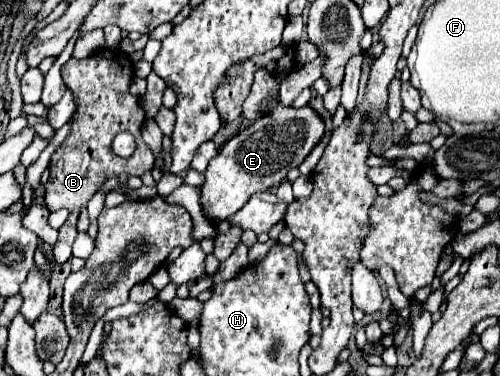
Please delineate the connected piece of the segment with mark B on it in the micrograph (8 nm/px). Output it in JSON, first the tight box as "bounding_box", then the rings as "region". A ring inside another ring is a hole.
{"bounding_box":[45,49,155,263],"region":[[[101,49],[91,57],[75,59],[71,57],[63,67],[61,75],[65,81],[65,87],[73,93],[75,101],[75,113],[71,119],[71,131],[61,143],[61,147],[51,155],[49,161],[49,181],[45,183],[45,203],[49,211],[57,211],[65,207],[69,211],[69,219],[59,229],[59,239],[55,243],[55,261],[65,263],[71,259],[71,247],[77,237],[77,217],[83,207],[87,207],[87,201],[97,193],[101,183],[107,177],[127,173],[141,177],[145,171],[151,171],[155,165],[153,151],[143,143],[141,139],[141,127],[145,121],[141,99],[131,95],[131,79],[133,79],[133,61],[127,53],[119,49]],[[129,131],[135,141],[137,149],[131,159],[117,157],[111,151],[111,141],[117,133]]]}

